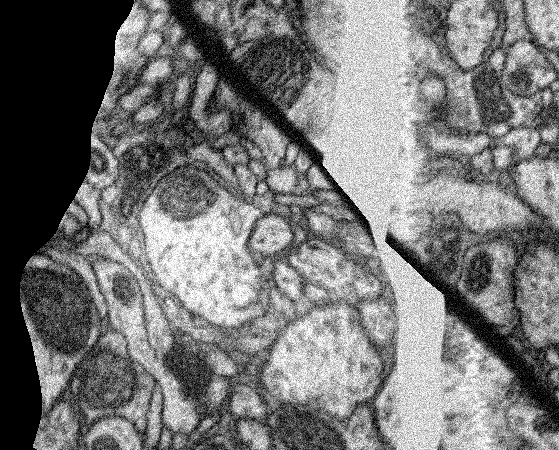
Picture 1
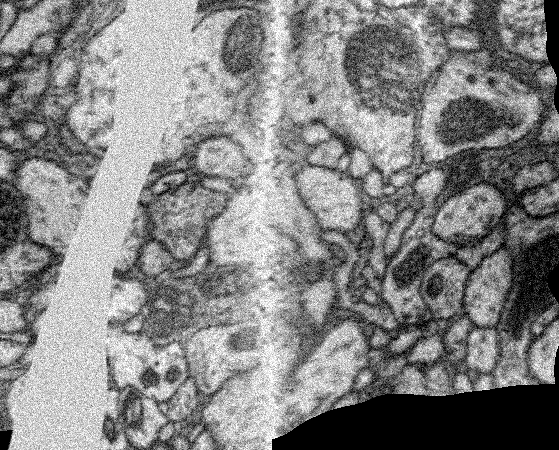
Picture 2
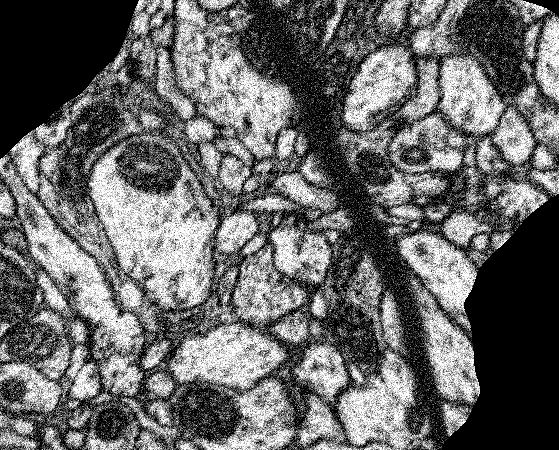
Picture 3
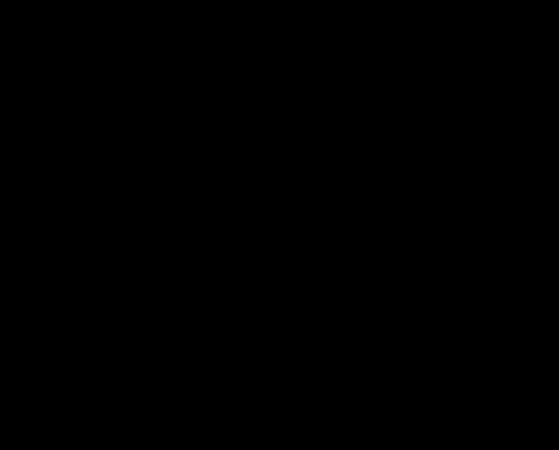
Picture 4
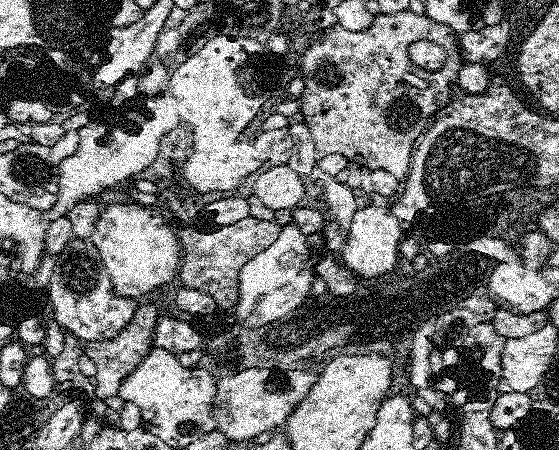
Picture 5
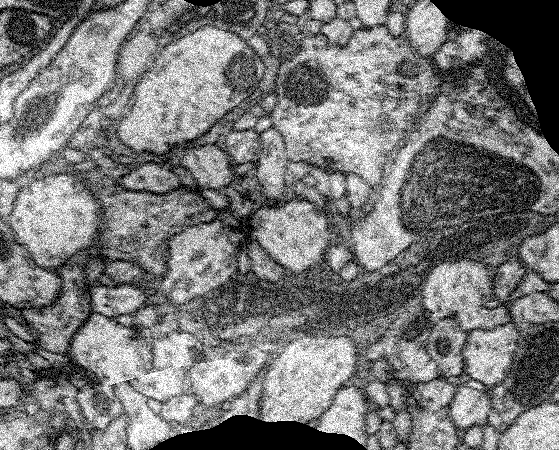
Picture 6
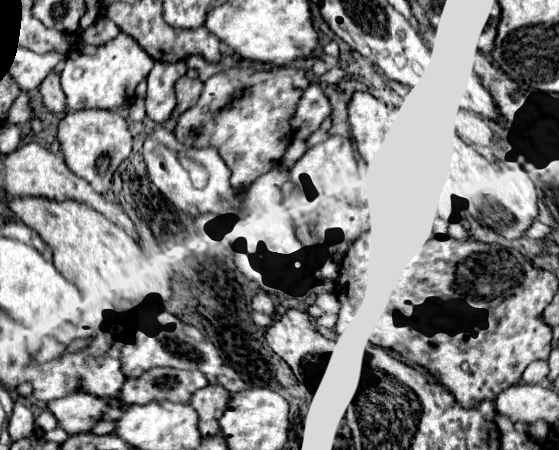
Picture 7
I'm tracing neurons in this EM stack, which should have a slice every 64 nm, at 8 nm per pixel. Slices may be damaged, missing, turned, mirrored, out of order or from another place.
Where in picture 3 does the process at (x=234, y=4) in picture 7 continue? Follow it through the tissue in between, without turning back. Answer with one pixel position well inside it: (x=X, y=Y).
(x=234, y=354)

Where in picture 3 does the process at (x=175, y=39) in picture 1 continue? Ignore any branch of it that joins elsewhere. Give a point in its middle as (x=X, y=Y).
(x=154, y=1)

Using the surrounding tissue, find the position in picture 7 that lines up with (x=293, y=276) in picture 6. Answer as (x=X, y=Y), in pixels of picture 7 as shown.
(x=222, y=260)

